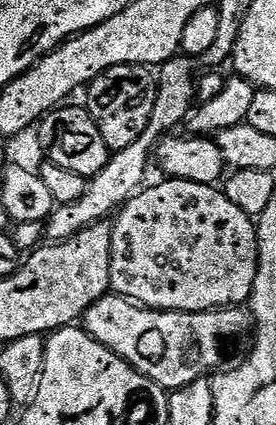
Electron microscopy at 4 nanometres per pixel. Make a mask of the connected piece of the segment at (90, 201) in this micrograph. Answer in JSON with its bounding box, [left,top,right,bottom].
[45,57,200,243]

